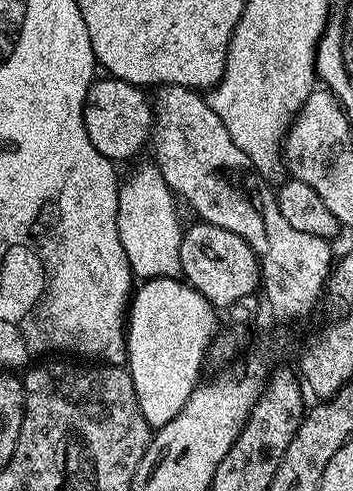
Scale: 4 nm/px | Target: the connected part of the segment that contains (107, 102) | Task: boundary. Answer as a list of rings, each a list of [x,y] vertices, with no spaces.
[[[110,75],[91,82],[87,98],[83,104],[83,122],[85,131],[89,131],[89,139],[93,139],[93,147],[101,151],[109,160],[116,163],[127,161],[139,148],[151,140],[153,132],[153,101],[147,97],[142,88],[130,85],[119,77]]]

